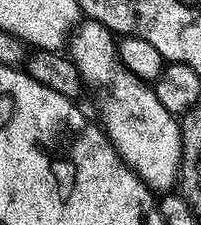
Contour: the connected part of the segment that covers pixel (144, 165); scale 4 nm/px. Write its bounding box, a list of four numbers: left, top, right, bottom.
[69,18,179,193]

